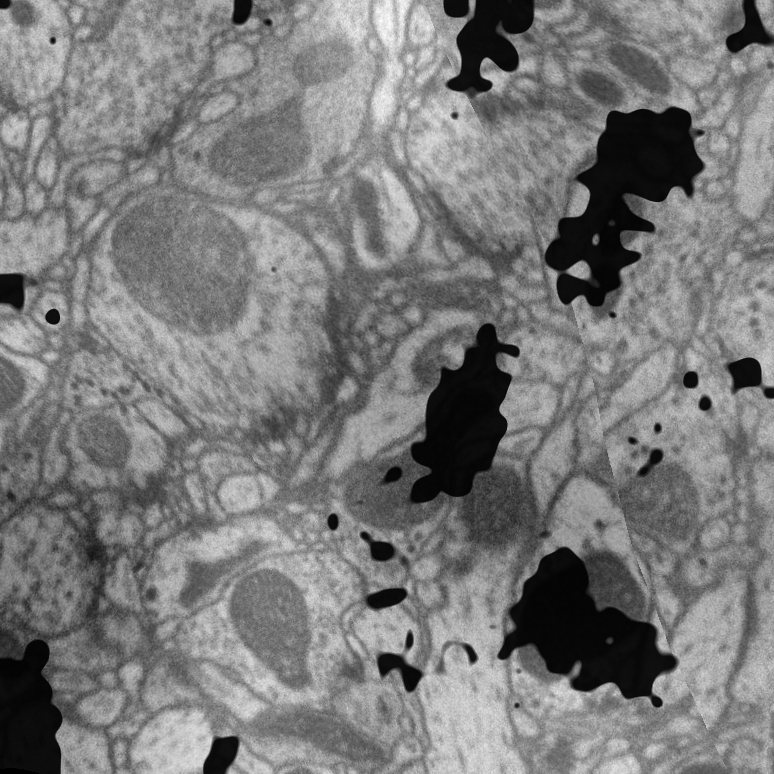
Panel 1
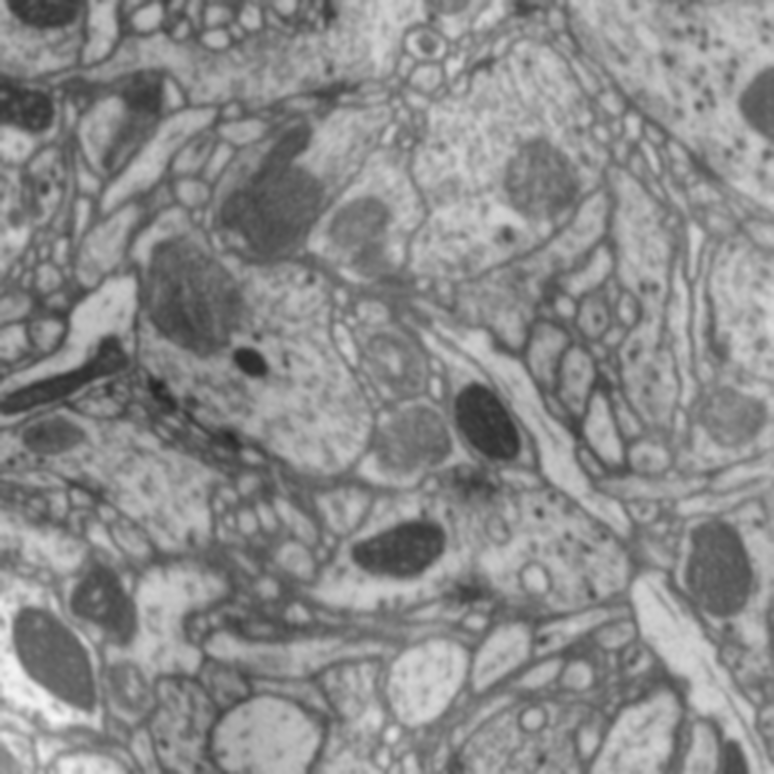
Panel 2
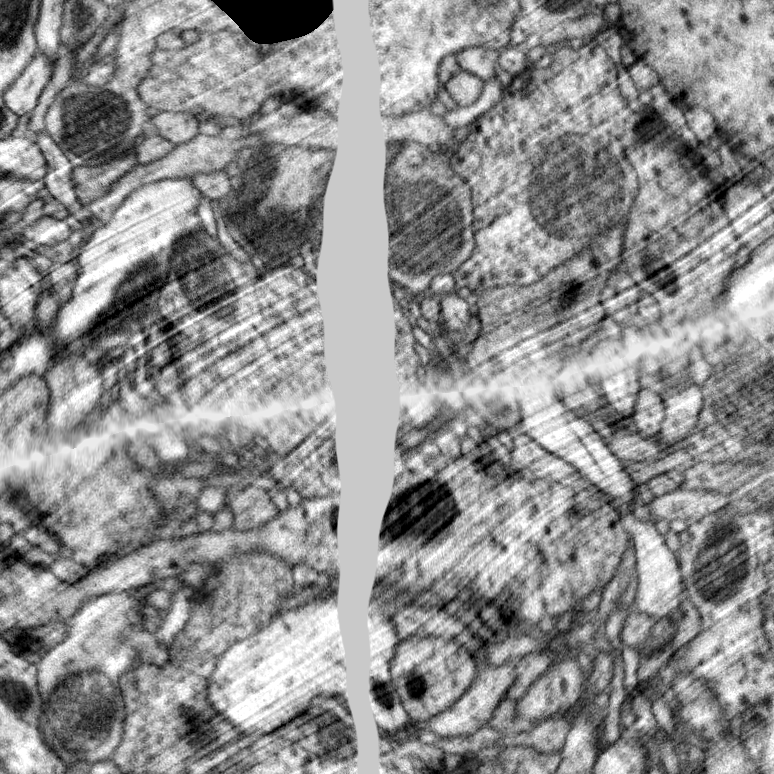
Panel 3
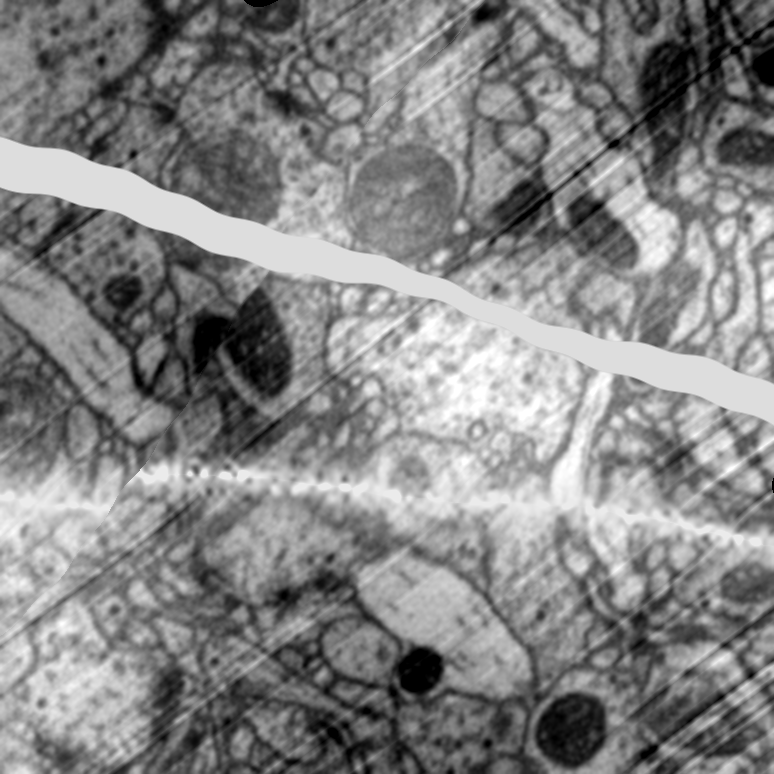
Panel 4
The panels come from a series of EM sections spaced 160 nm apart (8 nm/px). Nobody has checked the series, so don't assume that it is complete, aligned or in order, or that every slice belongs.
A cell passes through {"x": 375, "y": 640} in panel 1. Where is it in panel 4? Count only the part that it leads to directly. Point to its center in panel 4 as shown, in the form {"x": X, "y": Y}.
{"x": 359, "y": 650}

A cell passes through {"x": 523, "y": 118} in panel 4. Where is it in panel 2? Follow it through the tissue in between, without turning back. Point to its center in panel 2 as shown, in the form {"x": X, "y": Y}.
{"x": 105, "y": 249}

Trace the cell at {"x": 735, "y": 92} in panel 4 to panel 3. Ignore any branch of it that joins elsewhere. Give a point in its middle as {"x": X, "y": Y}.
{"x": 19, "y": 99}

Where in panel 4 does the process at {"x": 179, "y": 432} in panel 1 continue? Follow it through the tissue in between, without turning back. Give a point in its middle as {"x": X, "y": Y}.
{"x": 704, "y": 436}

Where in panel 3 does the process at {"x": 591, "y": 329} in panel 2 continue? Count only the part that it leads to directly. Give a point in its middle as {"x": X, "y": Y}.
{"x": 618, "y": 298}

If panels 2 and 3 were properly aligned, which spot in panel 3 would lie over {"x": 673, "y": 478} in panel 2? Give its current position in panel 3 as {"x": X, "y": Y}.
{"x": 702, "y": 458}

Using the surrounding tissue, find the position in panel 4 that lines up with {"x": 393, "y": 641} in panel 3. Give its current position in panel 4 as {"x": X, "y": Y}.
{"x": 402, "y": 633}

